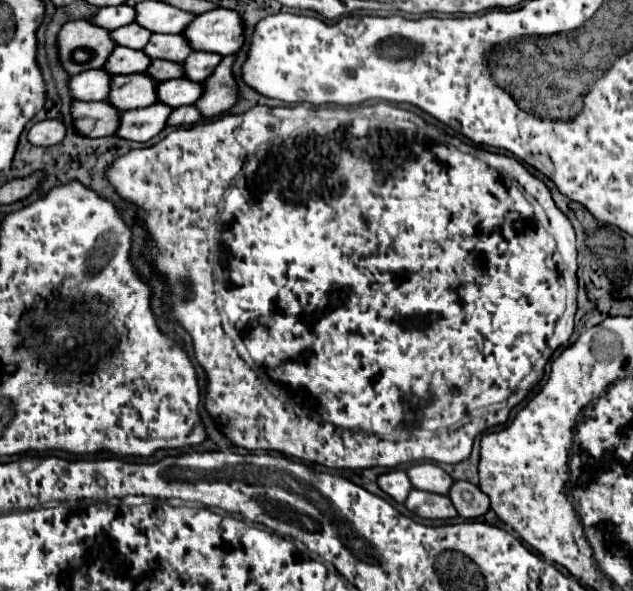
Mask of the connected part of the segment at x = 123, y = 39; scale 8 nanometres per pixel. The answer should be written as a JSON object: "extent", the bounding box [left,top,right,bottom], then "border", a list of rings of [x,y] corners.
{"extent":[110,24,152,50],"border":[[[126,24],[126,26],[120,26],[120,28],[116,28],[116,30],[110,32],[110,40],[116,46],[134,48],[134,50],[142,50],[146,46],[146,40],[150,36],[152,34],[146,32],[144,28],[138,28],[138,24]]]}

